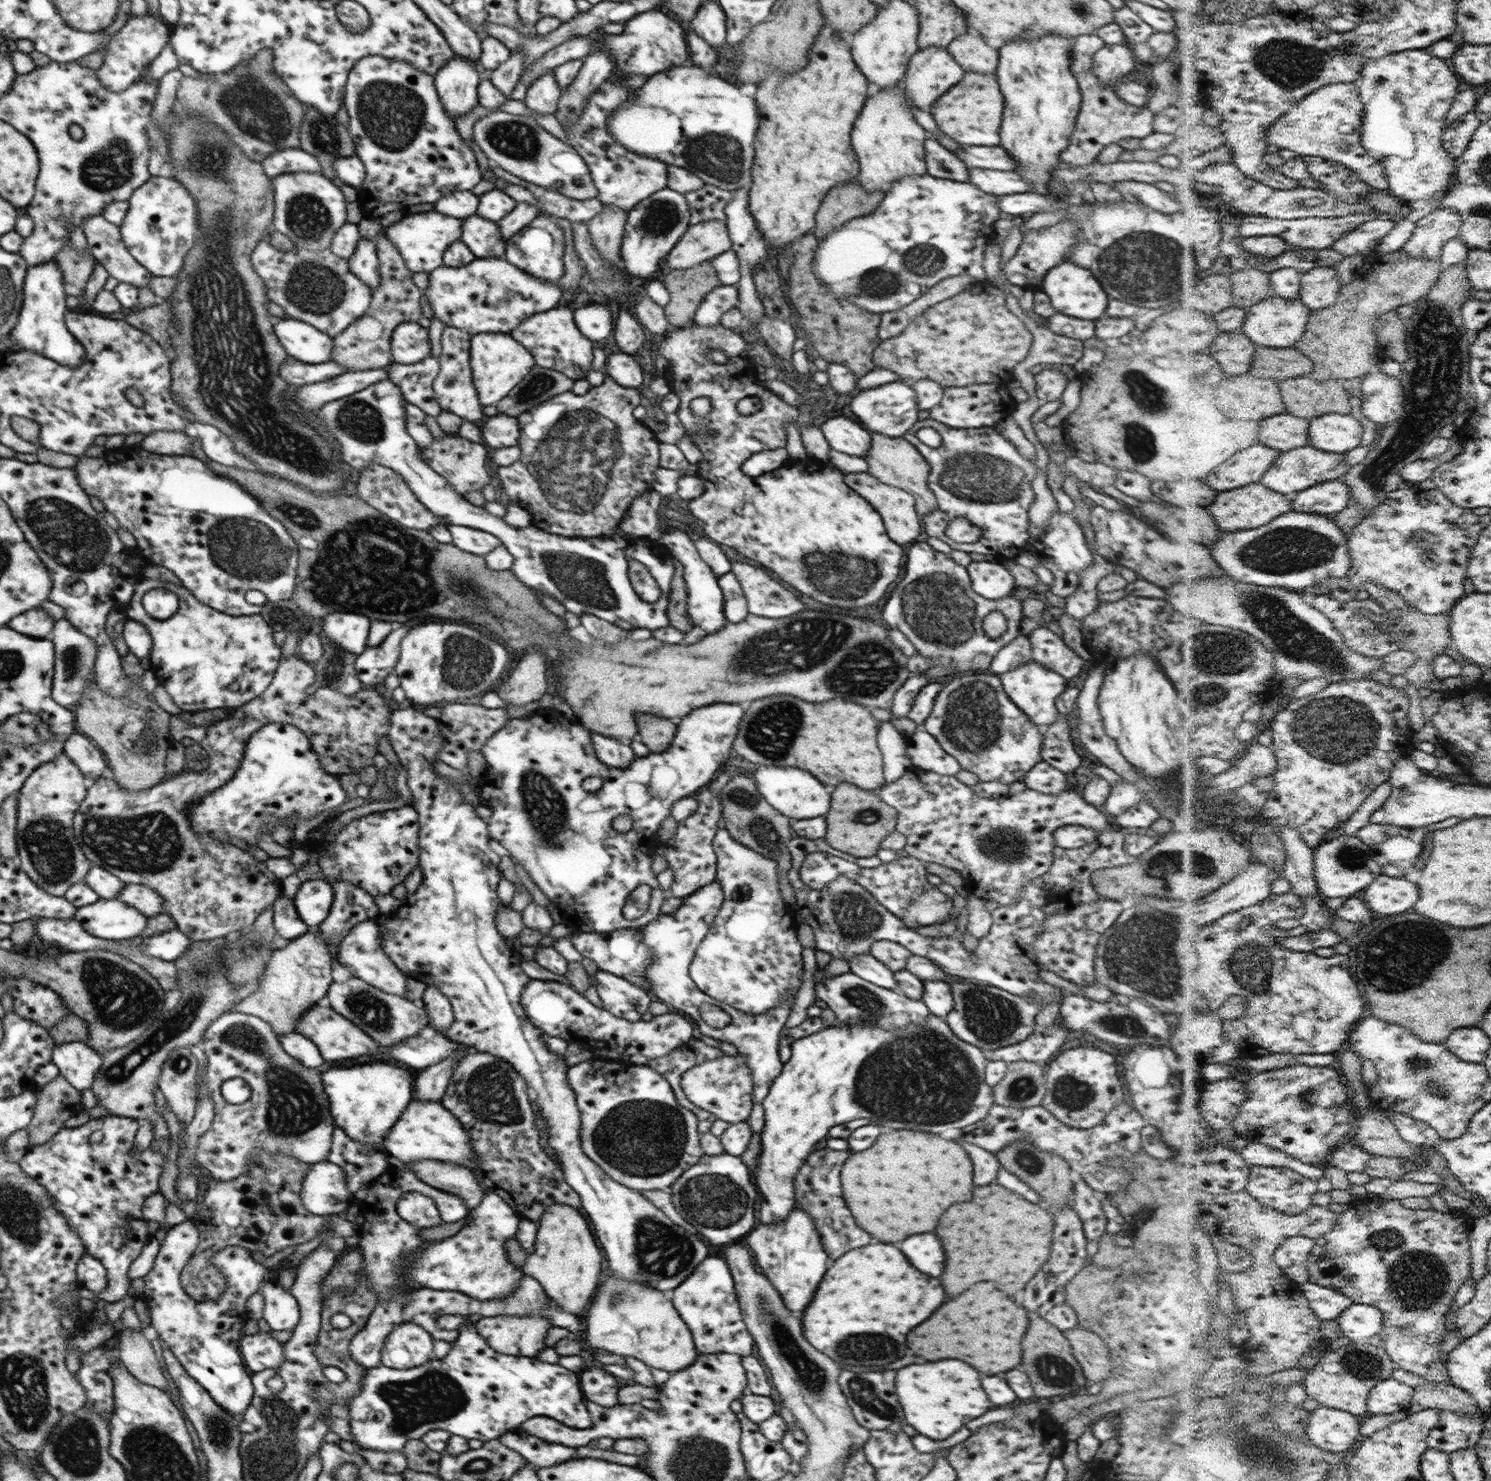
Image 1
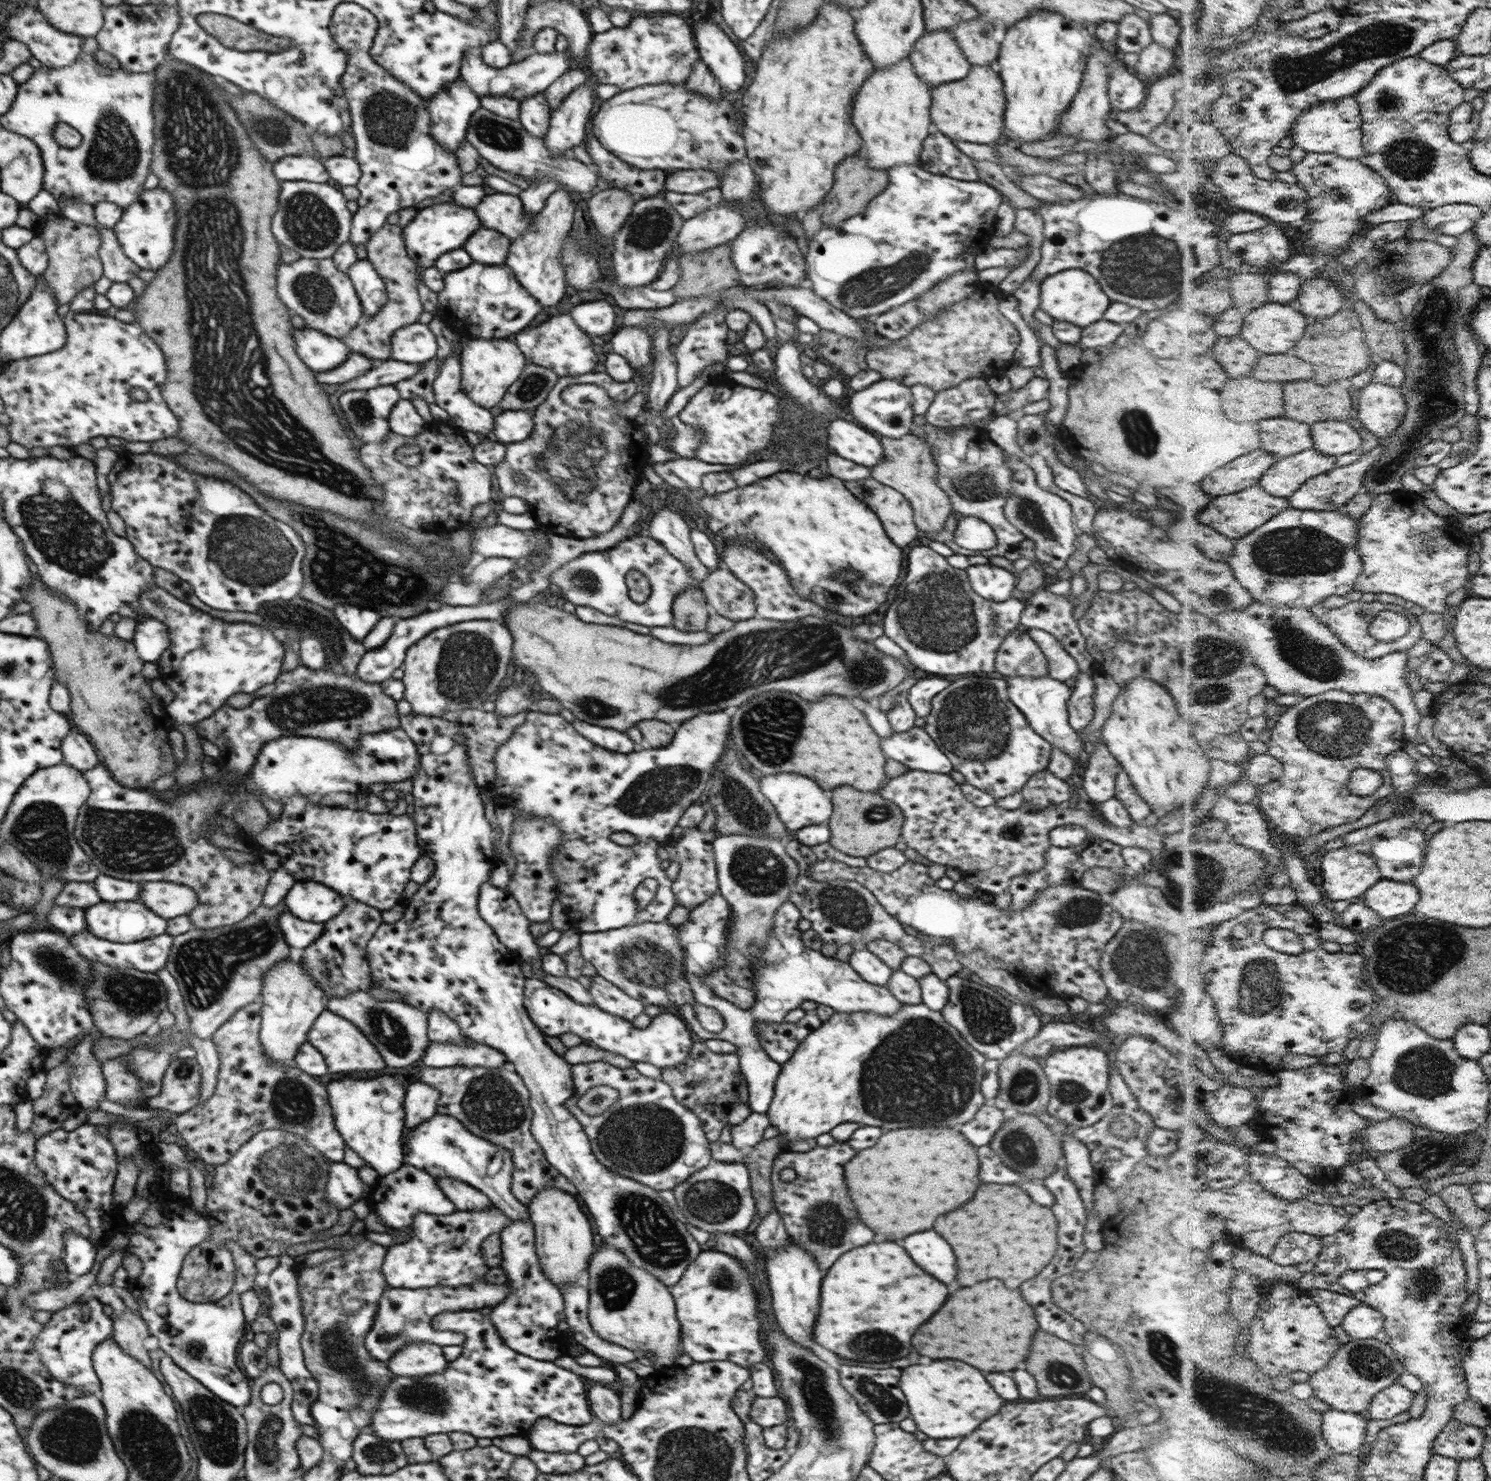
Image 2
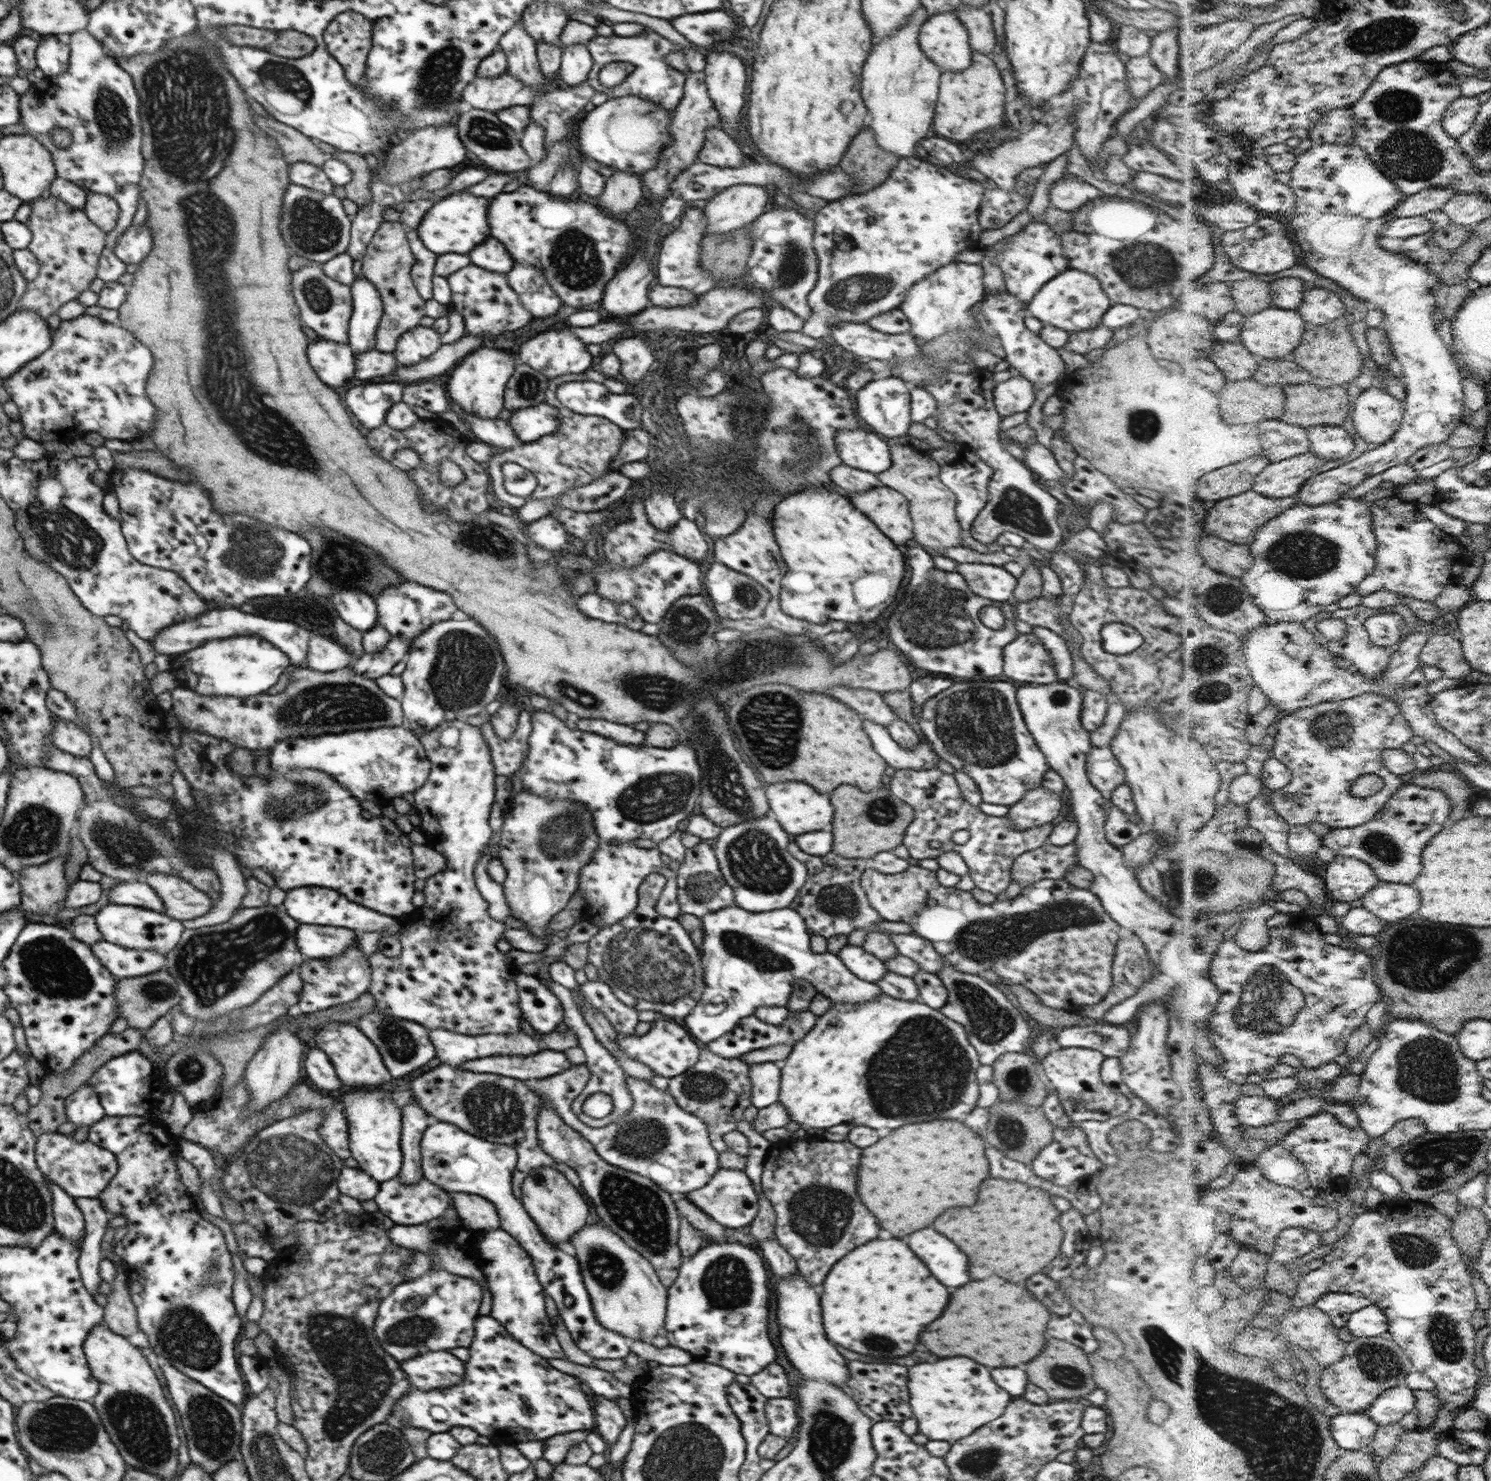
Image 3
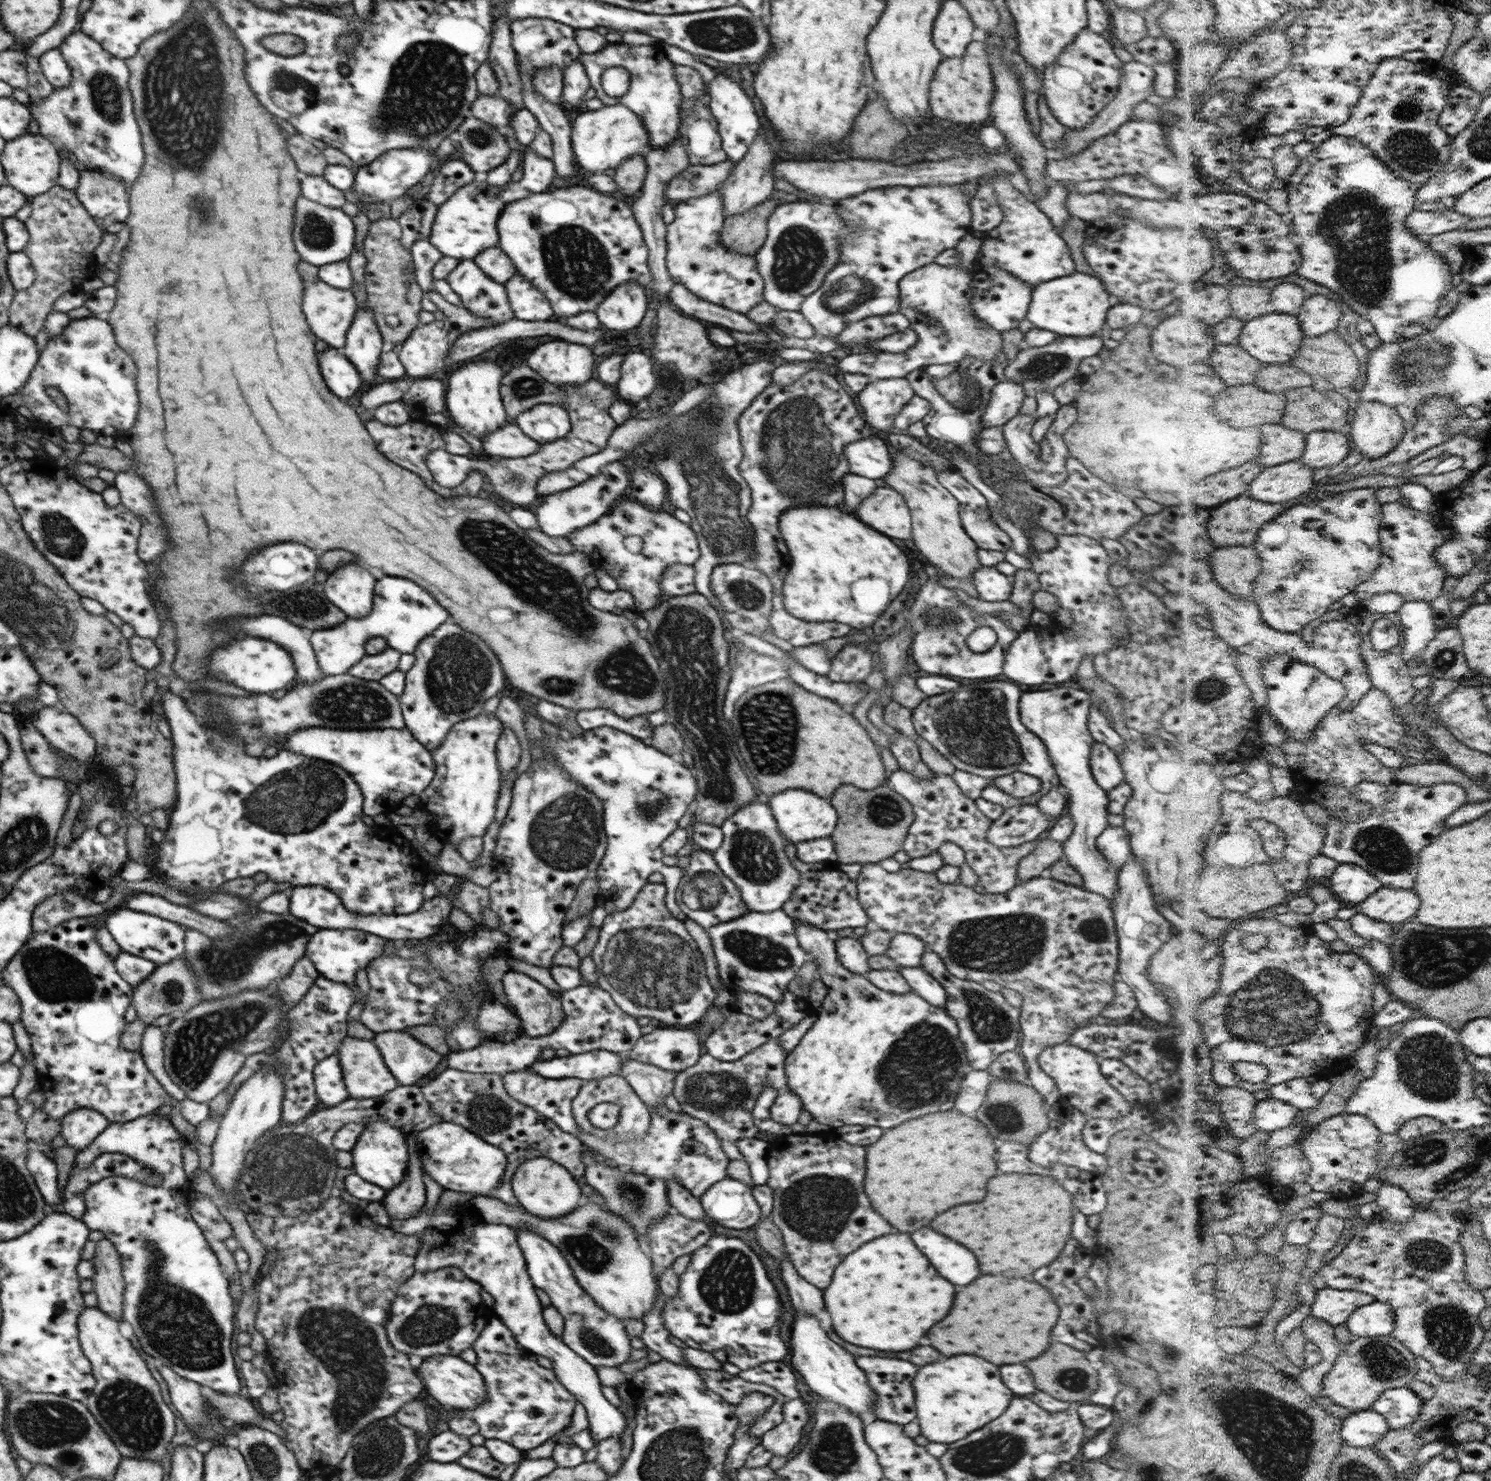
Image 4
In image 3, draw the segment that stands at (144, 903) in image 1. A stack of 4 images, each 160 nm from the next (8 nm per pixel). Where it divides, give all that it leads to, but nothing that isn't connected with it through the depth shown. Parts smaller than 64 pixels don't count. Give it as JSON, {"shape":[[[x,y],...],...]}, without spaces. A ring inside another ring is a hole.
{"shape":[[[158,872],[146,874],[145,883],[157,894],[163,904],[163,914],[173,920],[189,921],[203,917],[210,911],[214,902],[207,894],[193,888],[185,880],[175,875]]]}

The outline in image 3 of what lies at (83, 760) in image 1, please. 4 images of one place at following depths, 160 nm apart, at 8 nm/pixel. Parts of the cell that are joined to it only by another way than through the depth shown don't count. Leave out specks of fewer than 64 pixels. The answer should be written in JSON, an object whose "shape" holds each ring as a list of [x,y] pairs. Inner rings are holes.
{"shape":[[[54,717],[50,732],[52,745],[76,757],[85,757],[91,752],[91,738],[74,722]]]}

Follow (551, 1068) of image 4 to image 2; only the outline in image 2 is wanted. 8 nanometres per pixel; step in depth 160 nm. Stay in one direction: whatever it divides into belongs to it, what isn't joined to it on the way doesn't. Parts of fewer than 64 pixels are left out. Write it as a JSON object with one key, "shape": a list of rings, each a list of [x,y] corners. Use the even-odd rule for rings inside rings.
{"shape":[[[430,1042],[420,1058],[423,1067],[443,1068],[453,1066],[508,1067],[505,1057],[490,1046],[474,1044],[451,1044]]]}

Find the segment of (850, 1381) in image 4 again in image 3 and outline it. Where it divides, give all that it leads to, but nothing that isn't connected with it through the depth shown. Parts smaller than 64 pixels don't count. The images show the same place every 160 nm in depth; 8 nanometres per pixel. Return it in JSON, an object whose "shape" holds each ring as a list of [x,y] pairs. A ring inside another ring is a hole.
{"shape":[[[799,1274],[779,1277],[775,1286],[777,1292],[776,1323],[778,1324],[780,1344],[787,1360],[805,1379],[825,1381],[842,1390],[847,1381],[846,1361],[837,1350],[827,1342],[821,1326],[819,1298],[811,1290],[808,1282]]]}

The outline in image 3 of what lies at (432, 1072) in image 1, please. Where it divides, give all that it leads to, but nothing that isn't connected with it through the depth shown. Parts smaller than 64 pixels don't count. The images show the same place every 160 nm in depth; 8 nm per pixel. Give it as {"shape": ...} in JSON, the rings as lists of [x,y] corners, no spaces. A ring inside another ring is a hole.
{"shape":[[[412,1100],[400,1108],[400,1149],[402,1164],[398,1174],[400,1182],[412,1184],[422,1177],[420,1168],[420,1138],[427,1126],[428,1114]]]}

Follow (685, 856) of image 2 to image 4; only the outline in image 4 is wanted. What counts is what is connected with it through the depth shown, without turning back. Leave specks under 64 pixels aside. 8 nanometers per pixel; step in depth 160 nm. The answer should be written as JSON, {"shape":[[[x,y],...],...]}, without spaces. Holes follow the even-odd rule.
{"shape":[[[694,849],[689,857],[689,865],[682,870],[676,904],[685,917],[697,923],[701,928],[709,928],[719,922],[727,922],[749,912],[743,904],[737,888],[717,868],[709,851]]]}

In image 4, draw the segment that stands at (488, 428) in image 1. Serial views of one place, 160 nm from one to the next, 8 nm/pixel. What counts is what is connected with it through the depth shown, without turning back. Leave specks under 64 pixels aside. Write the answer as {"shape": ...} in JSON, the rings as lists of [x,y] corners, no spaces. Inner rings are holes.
{"shape":[[[552,403],[537,404],[514,419],[519,431],[539,445],[564,438],[570,430],[565,410]]]}

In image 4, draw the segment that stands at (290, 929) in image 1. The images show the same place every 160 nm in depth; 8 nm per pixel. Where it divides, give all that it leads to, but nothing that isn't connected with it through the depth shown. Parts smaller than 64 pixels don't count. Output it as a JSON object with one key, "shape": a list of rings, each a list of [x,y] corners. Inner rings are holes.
{"shape":[[[319,929],[316,930],[305,945],[304,956],[313,963],[323,980],[340,982],[351,989],[354,1002],[364,1004],[365,997],[358,992],[355,985],[355,972],[364,968],[371,960],[384,956],[383,947],[387,939],[355,929]]]}

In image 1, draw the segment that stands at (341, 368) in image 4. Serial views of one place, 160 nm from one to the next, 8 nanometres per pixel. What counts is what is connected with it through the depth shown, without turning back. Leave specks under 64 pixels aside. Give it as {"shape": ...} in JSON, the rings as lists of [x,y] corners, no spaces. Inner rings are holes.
{"shape":[[[290,317],[276,318],[273,330],[285,352],[295,360],[303,364],[321,364],[330,360],[332,338],[310,324]]]}

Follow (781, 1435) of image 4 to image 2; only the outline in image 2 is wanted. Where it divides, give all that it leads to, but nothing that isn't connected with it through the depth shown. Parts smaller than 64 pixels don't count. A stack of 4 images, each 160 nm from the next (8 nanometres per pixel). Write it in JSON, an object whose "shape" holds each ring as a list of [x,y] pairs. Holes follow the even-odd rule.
{"shape":[[[754,1397],[749,1407],[751,1422],[755,1422],[761,1428],[770,1428],[778,1425],[788,1425],[785,1402],[778,1397],[762,1398]]]}

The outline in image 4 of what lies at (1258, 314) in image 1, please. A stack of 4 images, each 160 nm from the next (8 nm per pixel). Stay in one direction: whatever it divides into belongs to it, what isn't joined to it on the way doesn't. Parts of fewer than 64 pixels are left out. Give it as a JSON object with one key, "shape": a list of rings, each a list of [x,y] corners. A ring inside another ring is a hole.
{"shape":[[[1266,314],[1246,321],[1239,344],[1263,364],[1288,364],[1304,341],[1304,330],[1296,315]]]}

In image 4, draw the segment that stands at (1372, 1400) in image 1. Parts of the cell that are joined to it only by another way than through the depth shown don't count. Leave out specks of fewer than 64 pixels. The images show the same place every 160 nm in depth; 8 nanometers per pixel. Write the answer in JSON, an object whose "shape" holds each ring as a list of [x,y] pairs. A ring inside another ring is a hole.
{"shape":[[[1410,1387],[1387,1390],[1373,1410],[1380,1412],[1394,1430],[1412,1426],[1420,1417],[1425,1401]]]}

